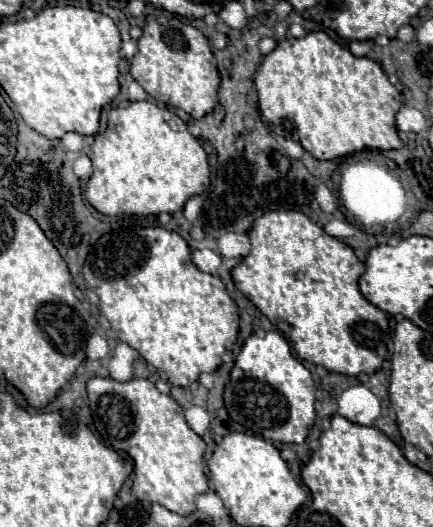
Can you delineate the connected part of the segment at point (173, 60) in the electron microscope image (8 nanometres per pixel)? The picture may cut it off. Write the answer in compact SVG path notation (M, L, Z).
M149 16L143 26L143 36L139 38L139 52L131 60L131 76L159 104L179 108L193 118L203 118L213 110L221 84L219 70L211 62L211 56L209 42L197 28L177 18L159 24L155 16Z

